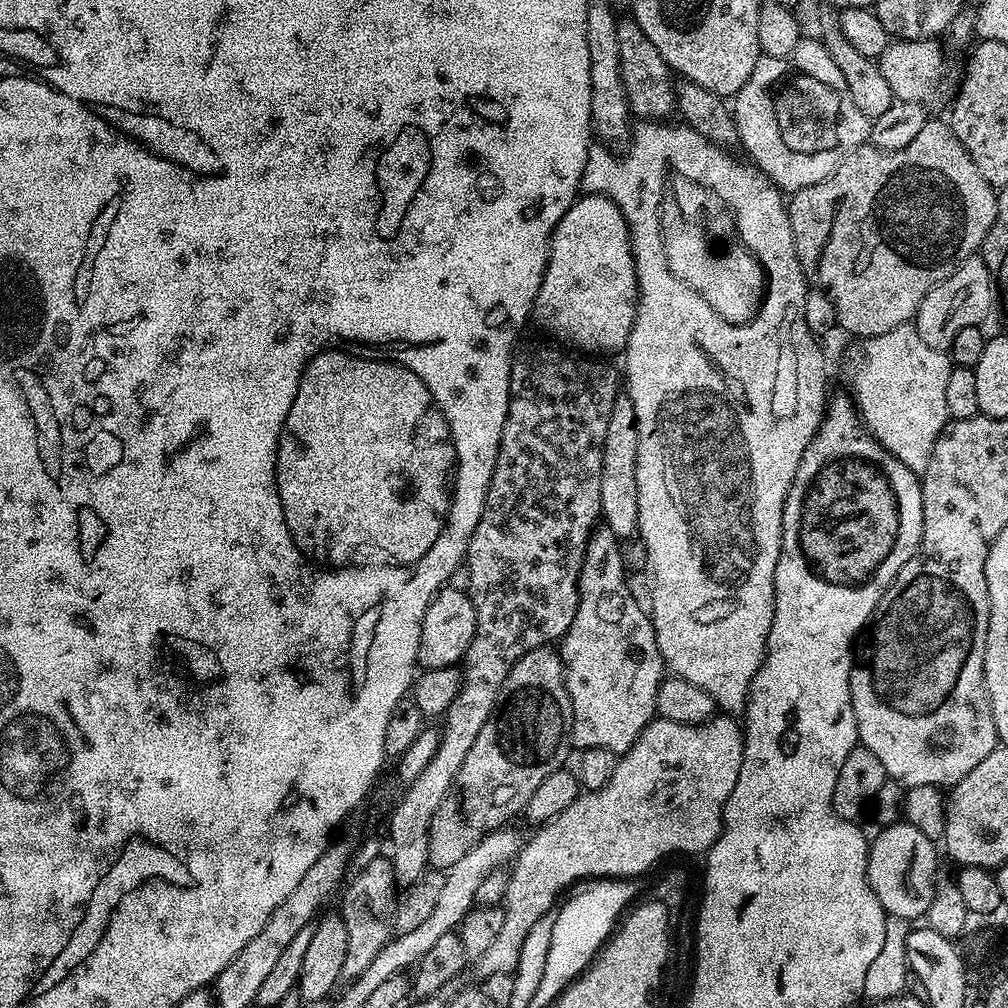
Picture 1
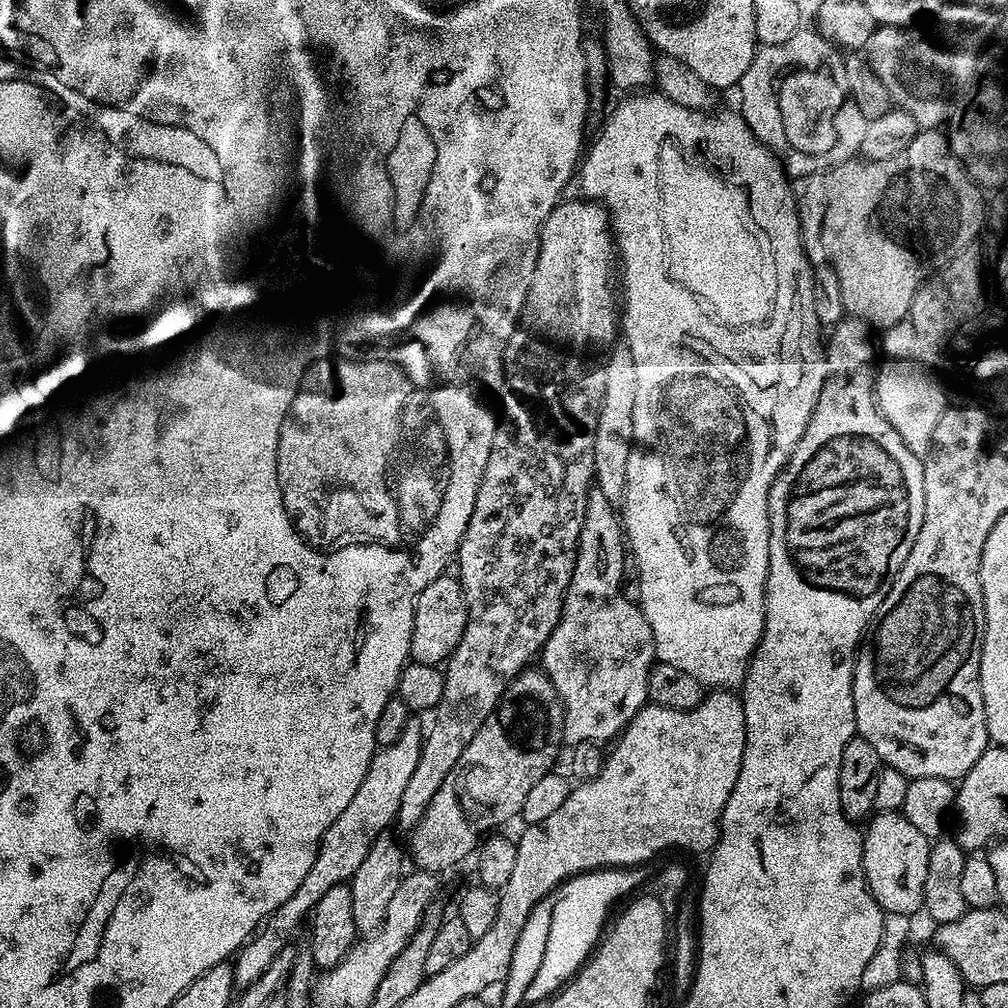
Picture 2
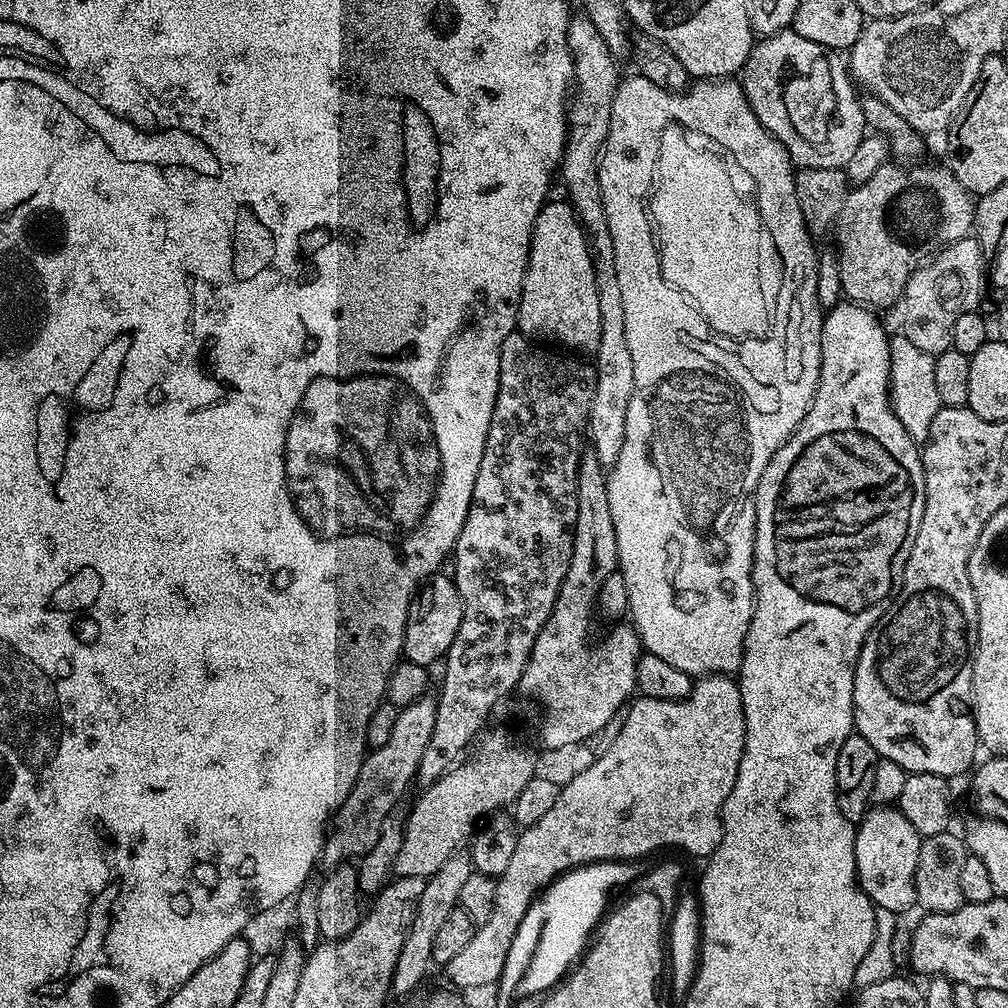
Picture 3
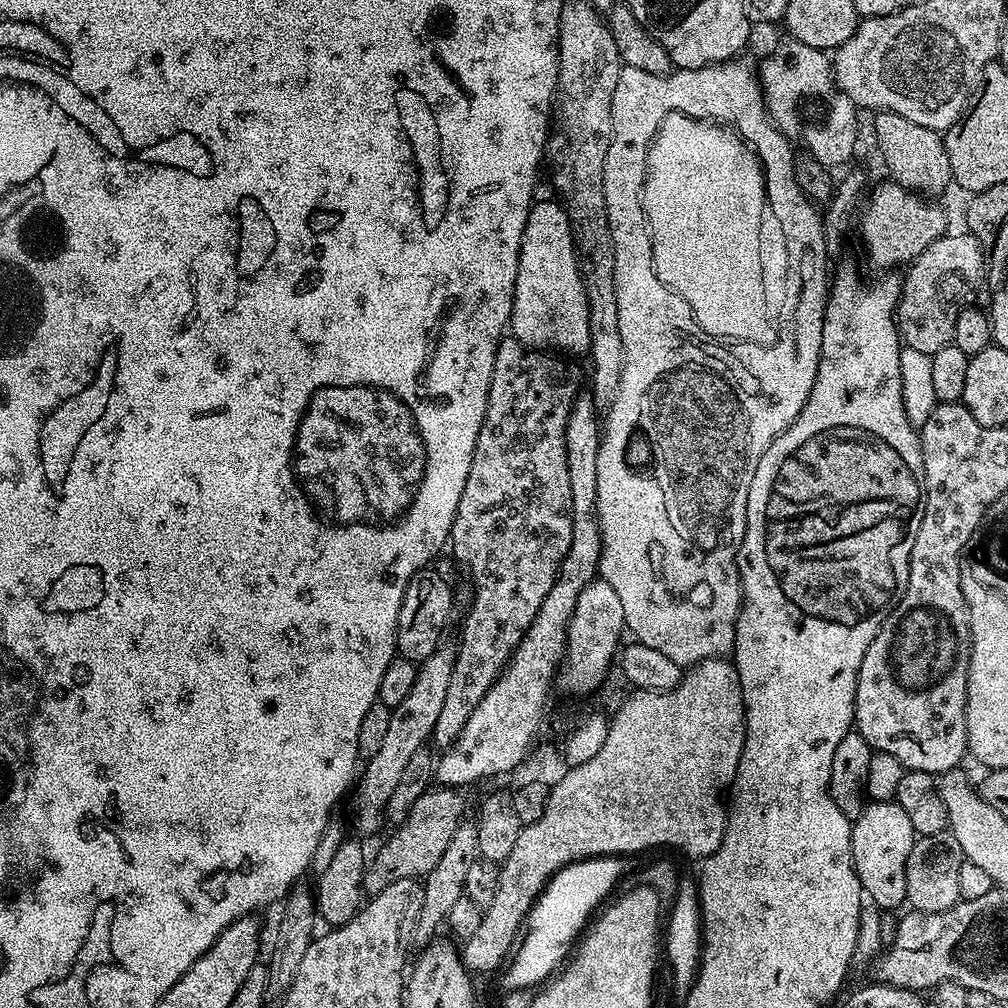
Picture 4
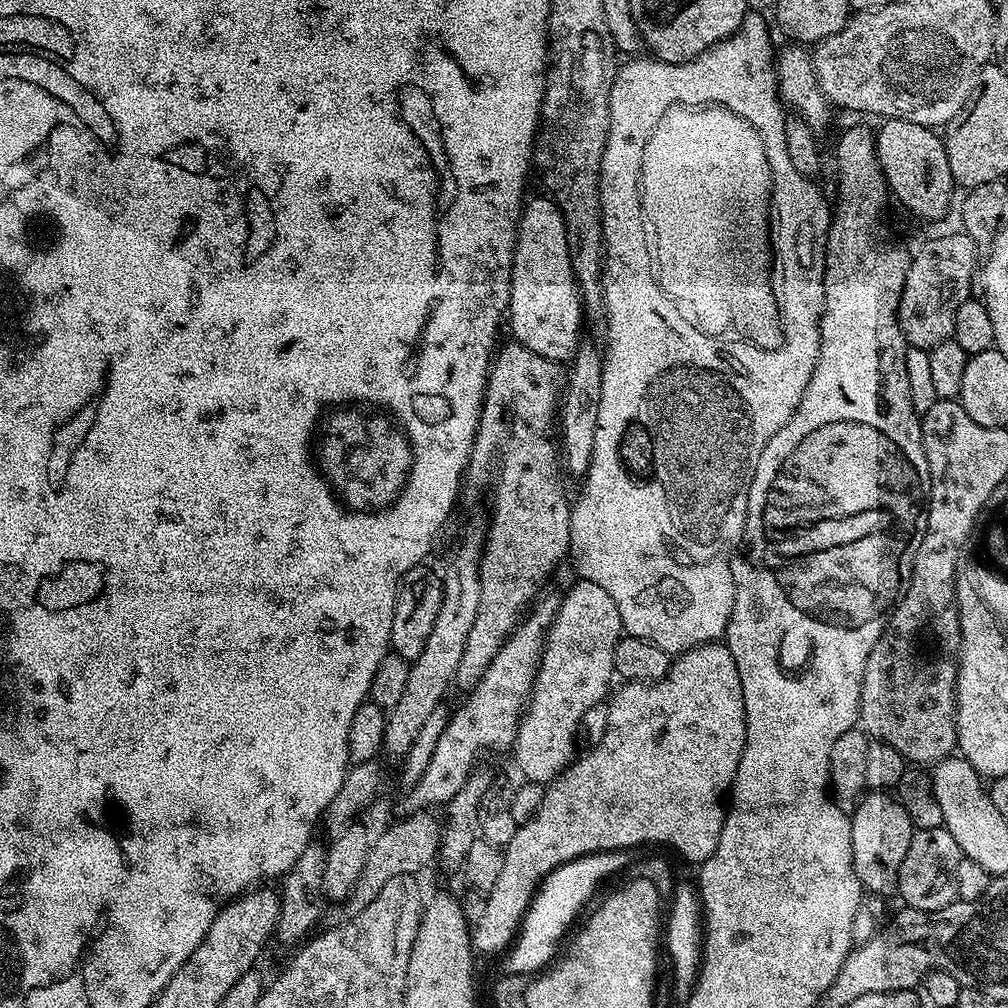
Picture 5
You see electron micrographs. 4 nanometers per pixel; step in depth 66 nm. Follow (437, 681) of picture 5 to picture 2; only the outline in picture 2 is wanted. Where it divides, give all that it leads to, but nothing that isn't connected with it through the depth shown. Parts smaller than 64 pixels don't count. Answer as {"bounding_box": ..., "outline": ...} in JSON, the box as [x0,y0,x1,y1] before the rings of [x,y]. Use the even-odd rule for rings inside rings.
{"bounding_box":[231,722,425,990],"outline":[[[409,722],[406,730],[402,730],[398,742],[394,742],[388,748],[380,748],[372,755],[370,766],[362,778],[362,786],[358,786],[358,790],[354,793],[354,798],[350,798],[346,810],[342,810],[342,814],[338,814],[338,818],[334,818],[330,830],[326,830],[326,834],[318,846],[318,854],[314,858],[314,866],[310,866],[310,871],[306,873],[306,878],[302,878],[301,884],[298,885],[298,890],[294,890],[294,894],[290,894],[290,898],[286,898],[286,902],[282,902],[282,906],[278,906],[278,910],[272,912],[272,915],[264,921],[259,931],[249,939],[248,943],[236,953],[231,961],[232,982],[237,989],[243,990],[250,986],[250,982],[258,982],[258,978],[262,978],[262,974],[266,972],[266,966],[270,966],[270,962],[274,962],[274,958],[278,958],[278,954],[284,948],[289,947],[291,940],[288,939],[303,924],[305,927],[306,921],[315,912],[318,902],[322,902],[322,894],[326,894],[326,890],[334,890],[334,886],[339,884],[348,884],[352,875],[358,870],[358,866],[365,861],[366,854],[370,852],[374,840],[378,838],[381,832],[393,827],[398,814],[398,805],[402,802],[402,794],[406,791],[406,785],[410,783],[410,777],[414,774],[415,768],[418,767],[418,758],[424,745],[424,738],[425,733],[422,728],[420,732],[416,722]]]}

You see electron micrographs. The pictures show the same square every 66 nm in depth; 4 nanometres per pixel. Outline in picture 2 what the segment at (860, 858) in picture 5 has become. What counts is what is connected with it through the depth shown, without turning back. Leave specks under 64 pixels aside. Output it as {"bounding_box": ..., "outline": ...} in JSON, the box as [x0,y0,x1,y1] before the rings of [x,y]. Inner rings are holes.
{"bounding_box":[864,812,930,917],"outline":[[[876,812],[867,821],[864,837],[864,877],[868,891],[885,912],[911,917],[924,907],[926,866],[930,866],[930,837],[921,832],[900,812]]]}

